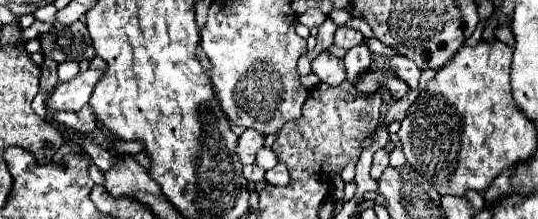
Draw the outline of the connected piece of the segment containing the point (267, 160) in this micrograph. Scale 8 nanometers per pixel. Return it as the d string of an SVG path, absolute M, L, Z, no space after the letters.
M260 148L258 156L256 156L256 164L260 168L264 168L264 170L270 170L270 168L274 168L278 164L278 156L276 156L276 152L272 148Z

